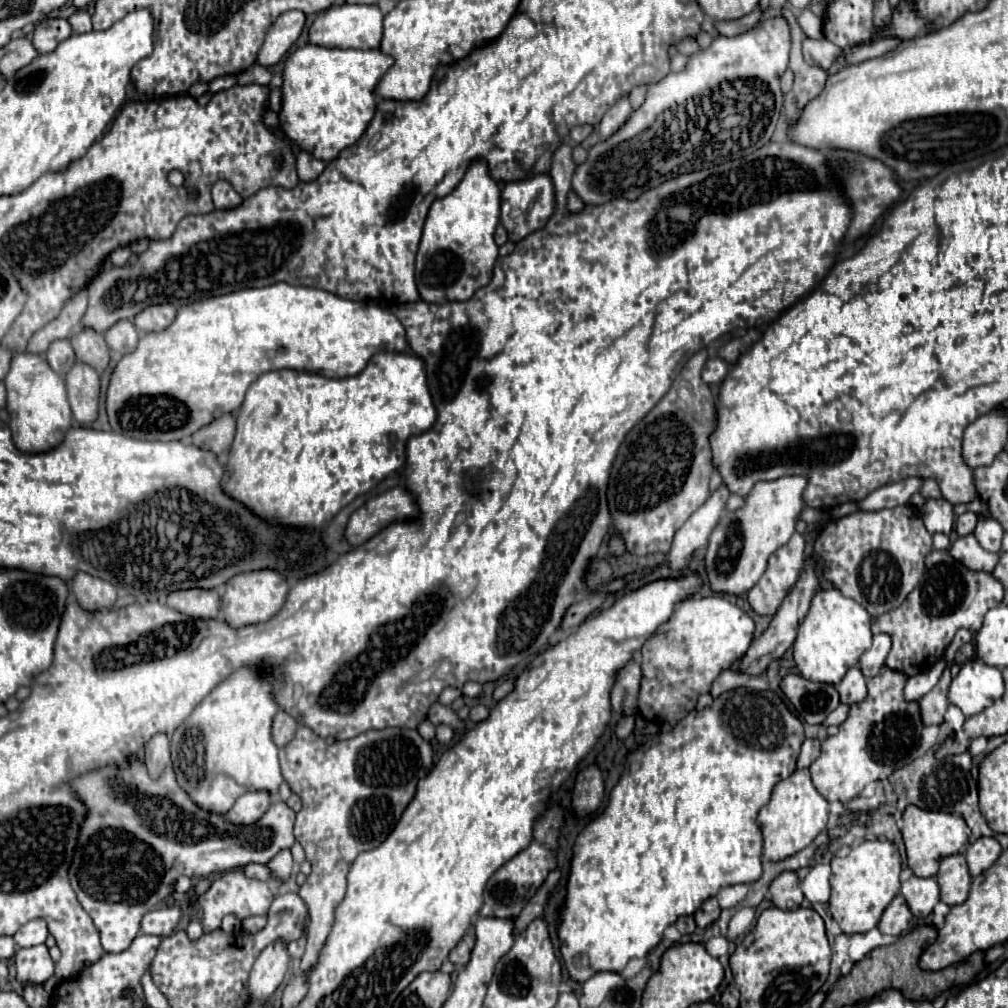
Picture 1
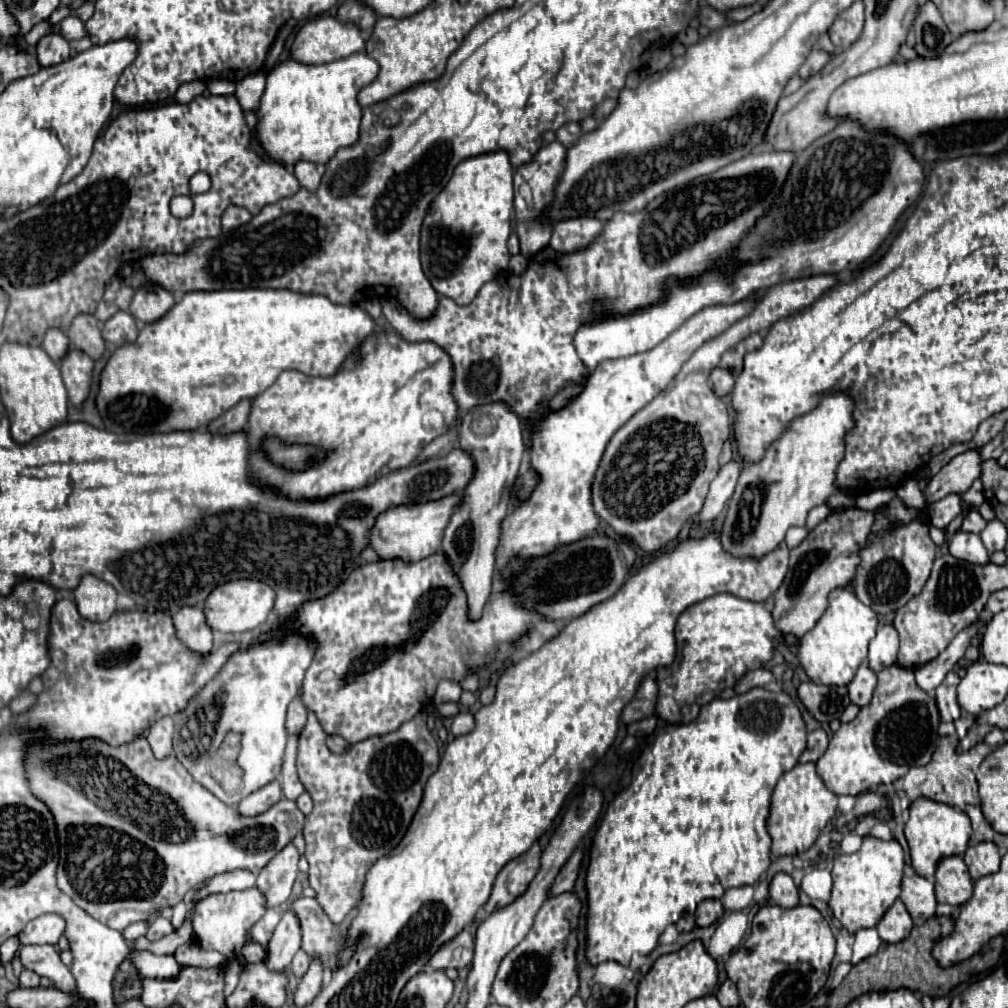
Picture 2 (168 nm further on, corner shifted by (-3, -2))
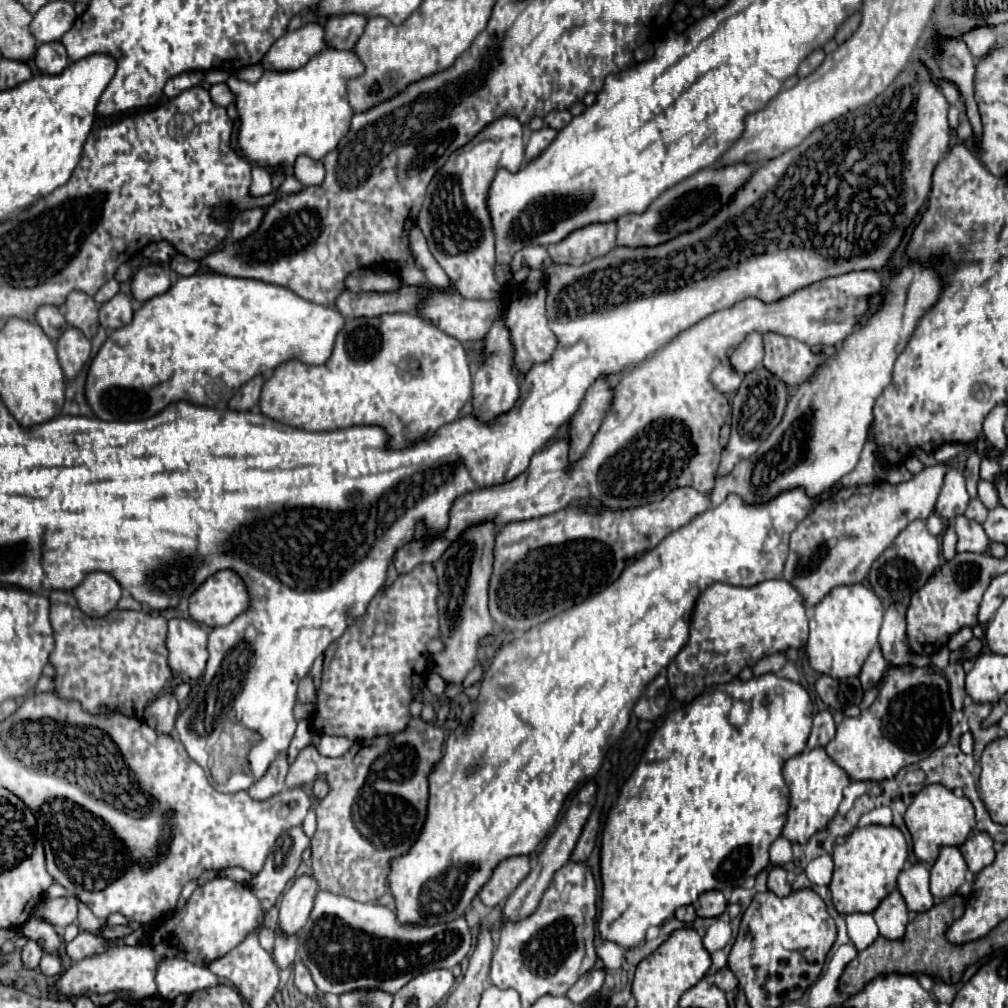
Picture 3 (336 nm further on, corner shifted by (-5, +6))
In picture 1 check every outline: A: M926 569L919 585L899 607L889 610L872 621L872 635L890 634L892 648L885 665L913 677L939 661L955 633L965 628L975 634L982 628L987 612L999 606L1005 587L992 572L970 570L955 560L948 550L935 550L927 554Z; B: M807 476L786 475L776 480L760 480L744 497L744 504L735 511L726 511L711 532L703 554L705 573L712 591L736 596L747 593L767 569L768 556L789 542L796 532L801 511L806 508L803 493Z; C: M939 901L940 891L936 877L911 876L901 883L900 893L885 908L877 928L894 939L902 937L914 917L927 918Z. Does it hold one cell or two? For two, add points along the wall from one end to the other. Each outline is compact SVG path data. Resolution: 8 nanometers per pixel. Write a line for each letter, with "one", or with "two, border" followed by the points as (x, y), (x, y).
A: one
B: one
C: two, border (900, 892), (907, 905), (913, 917)

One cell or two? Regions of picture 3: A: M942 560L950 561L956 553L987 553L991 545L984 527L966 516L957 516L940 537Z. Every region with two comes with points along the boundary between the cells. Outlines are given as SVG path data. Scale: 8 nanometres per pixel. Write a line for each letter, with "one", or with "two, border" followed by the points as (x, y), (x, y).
A: two, border (952, 523), (952, 529), (956, 537), (955, 550), (957, 552)

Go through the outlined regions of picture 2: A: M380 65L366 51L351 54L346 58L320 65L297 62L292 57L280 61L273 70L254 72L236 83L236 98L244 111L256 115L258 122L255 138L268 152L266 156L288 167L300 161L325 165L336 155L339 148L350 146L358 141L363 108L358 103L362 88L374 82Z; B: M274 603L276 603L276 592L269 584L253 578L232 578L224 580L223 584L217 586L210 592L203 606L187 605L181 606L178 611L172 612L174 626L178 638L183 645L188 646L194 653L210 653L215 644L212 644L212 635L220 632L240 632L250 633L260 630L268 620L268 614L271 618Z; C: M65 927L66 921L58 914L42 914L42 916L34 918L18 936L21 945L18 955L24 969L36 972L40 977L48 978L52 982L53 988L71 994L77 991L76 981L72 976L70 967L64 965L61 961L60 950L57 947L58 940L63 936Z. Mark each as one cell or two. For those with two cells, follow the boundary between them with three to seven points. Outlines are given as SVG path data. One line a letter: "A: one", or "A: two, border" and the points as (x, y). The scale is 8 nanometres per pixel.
A: two, border (267, 71), (265, 87), (261, 94), (256, 114)
B: two, border (202, 606), (205, 622), (215, 632)
C: two, border (21, 945), (31, 943), (52, 943), (56, 945)

